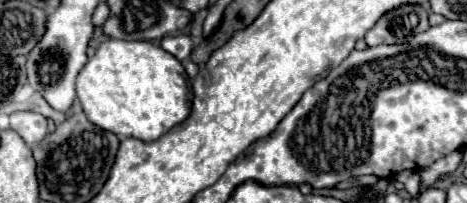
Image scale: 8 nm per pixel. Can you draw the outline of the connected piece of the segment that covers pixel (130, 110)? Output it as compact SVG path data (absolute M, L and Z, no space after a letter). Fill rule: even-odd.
M109 38L97 48L95 56L89 58L89 62L83 66L75 84L77 84L77 96L81 100L83 112L93 124L117 136L131 136L131 138L151 142L167 134L173 126L183 122L191 112L193 94L183 74L185 74L185 68L181 66L181 62L175 56L169 56L169 52L165 52L157 44L143 42L143 40Z

